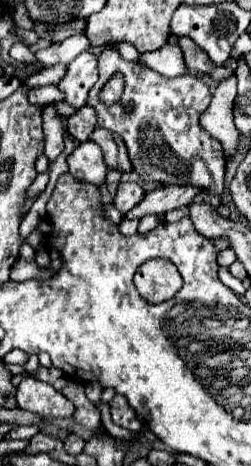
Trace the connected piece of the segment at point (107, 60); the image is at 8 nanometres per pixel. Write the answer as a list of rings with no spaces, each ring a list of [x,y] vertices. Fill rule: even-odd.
[[[106,49],[98,57],[100,79],[90,91],[88,105],[98,113],[98,127],[104,127],[112,133],[118,133],[130,155],[130,163],[134,171],[144,181],[158,183],[178,183],[178,185],[198,185],[216,195],[222,195],[224,189],[224,149],[220,141],[210,137],[202,125],[200,115],[210,105],[210,91],[206,83],[194,75],[180,75],[174,79],[162,77],[160,73],[148,69],[142,63],[130,63],[120,57],[118,51]],[[114,73],[124,77],[124,95],[122,101],[132,101],[134,111],[130,115],[124,113],[122,101],[114,105],[106,105],[100,99],[102,87],[110,81]]]

